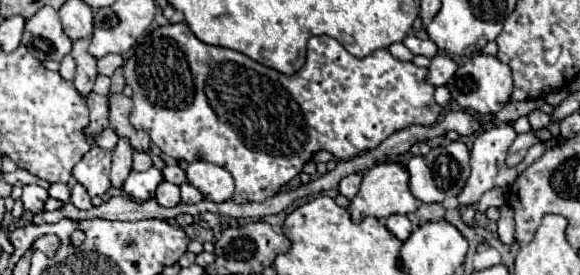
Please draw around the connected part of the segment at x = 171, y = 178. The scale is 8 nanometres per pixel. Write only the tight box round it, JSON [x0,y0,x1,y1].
[163,164,187,186]

